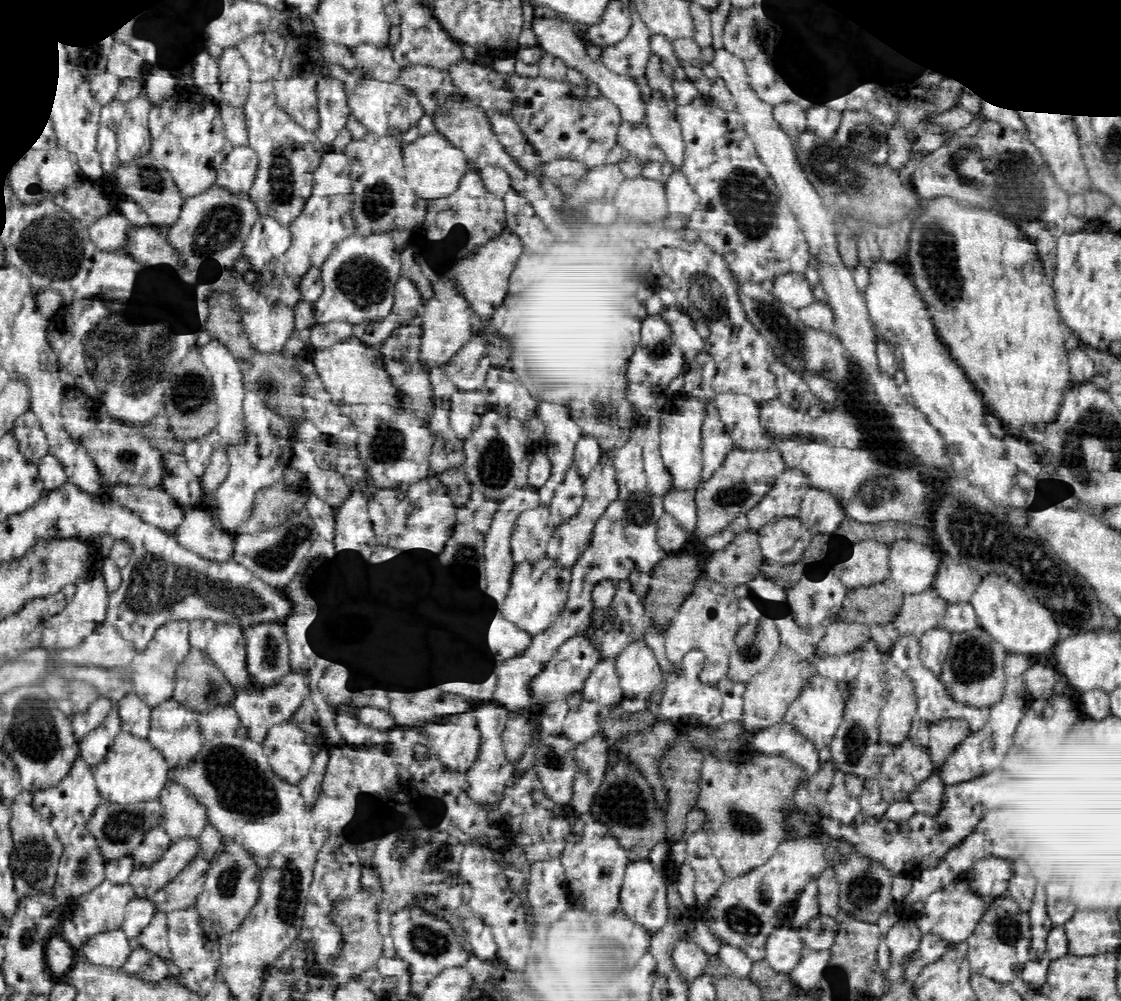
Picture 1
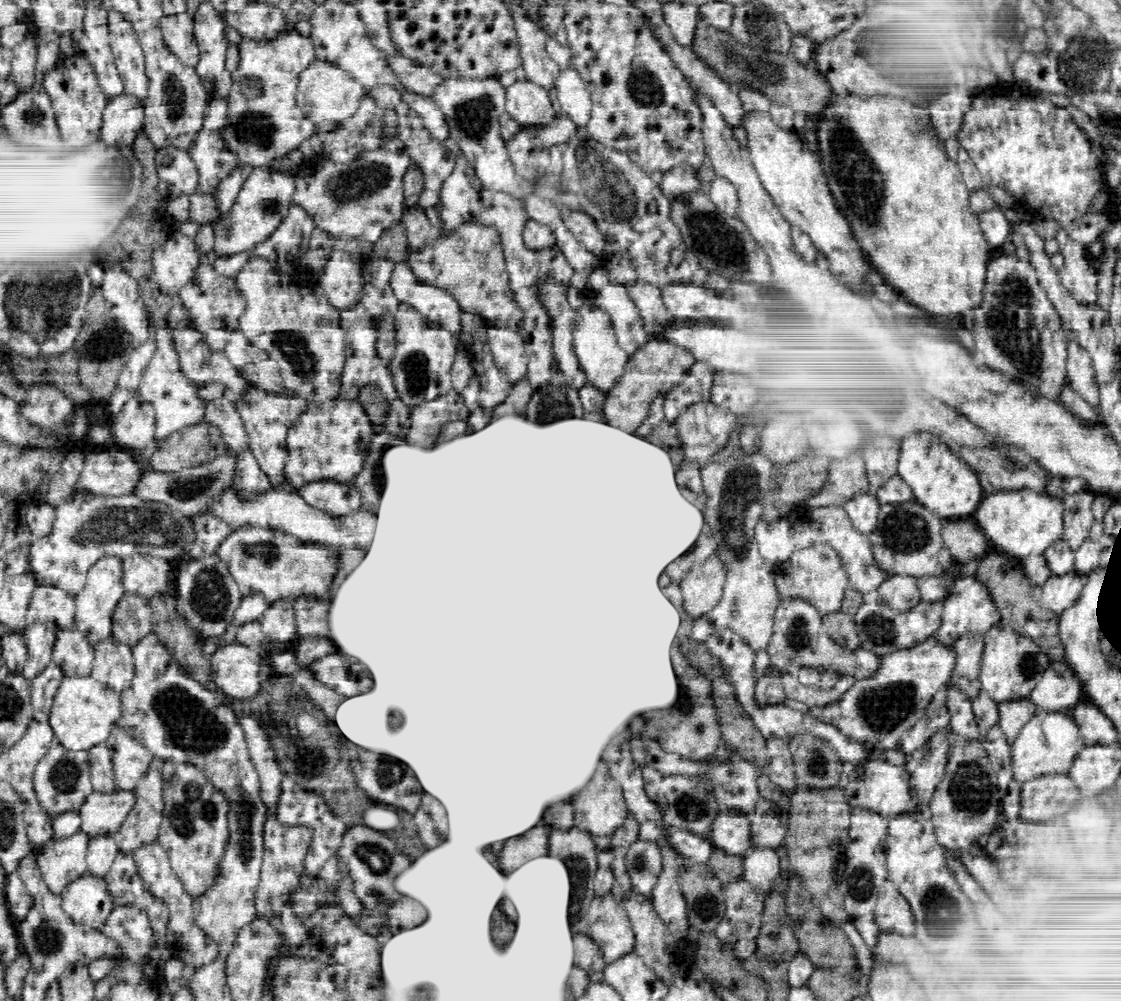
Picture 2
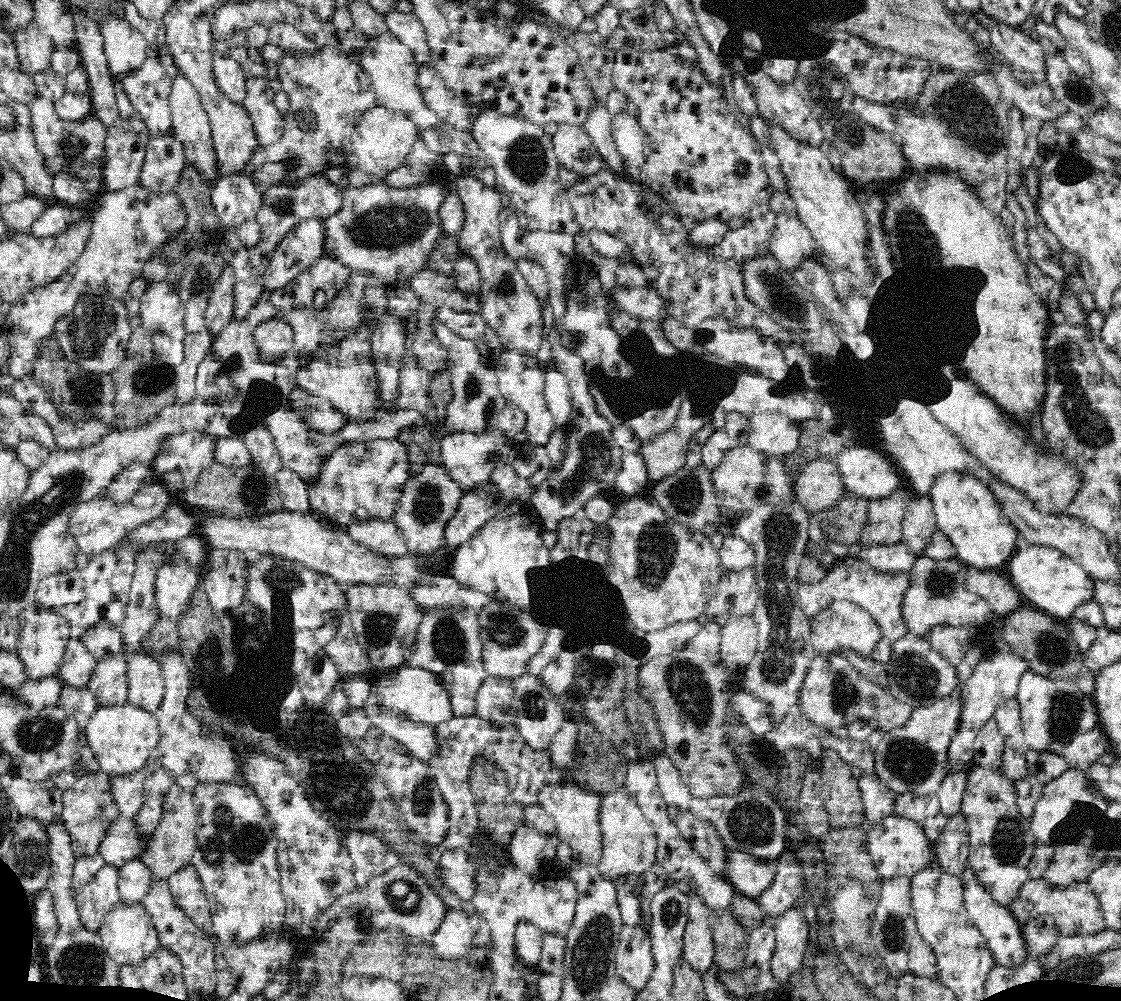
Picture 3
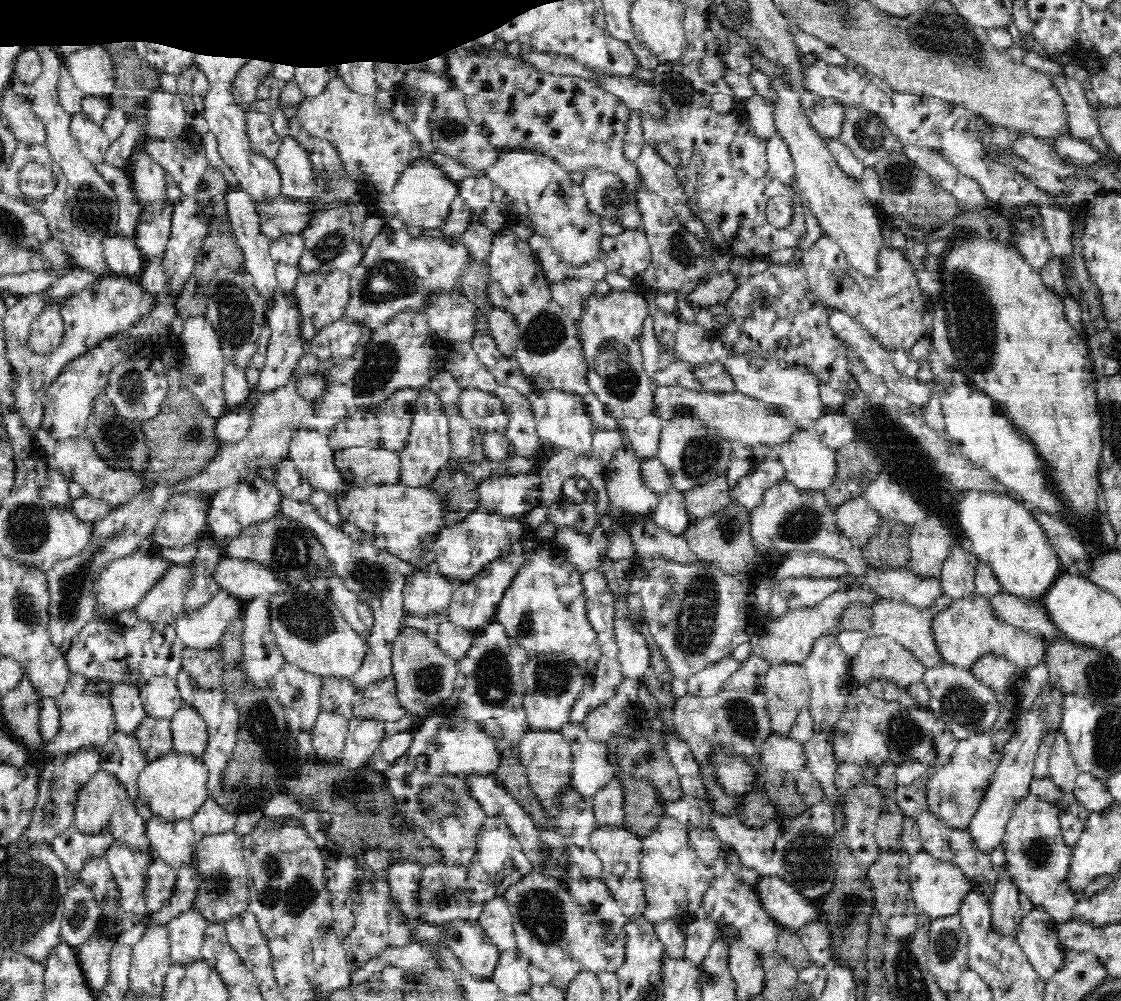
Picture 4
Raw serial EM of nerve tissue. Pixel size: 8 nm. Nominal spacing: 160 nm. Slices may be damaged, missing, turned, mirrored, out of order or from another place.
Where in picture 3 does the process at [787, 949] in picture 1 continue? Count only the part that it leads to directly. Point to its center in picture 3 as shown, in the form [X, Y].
[744, 872]

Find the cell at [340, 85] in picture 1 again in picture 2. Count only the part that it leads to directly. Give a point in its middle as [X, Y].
[209, 27]

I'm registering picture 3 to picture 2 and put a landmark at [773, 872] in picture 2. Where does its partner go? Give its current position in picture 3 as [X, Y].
[804, 919]

